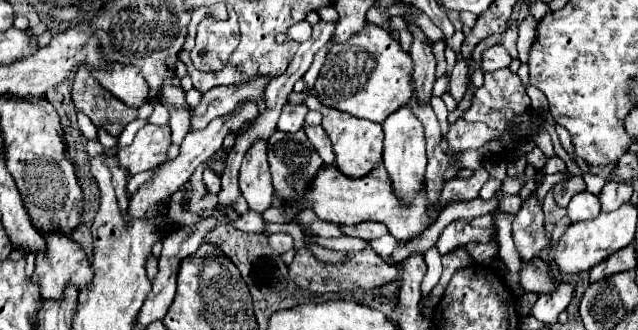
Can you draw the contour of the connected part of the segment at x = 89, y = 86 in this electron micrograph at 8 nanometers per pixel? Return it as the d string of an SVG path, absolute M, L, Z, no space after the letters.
M89 70L77 74L73 78L73 104L79 112L89 116L89 120L97 126L109 132L111 136L119 136L119 124L125 128L131 120L137 118L137 108L127 106L119 98L115 98L109 90L99 86Z

